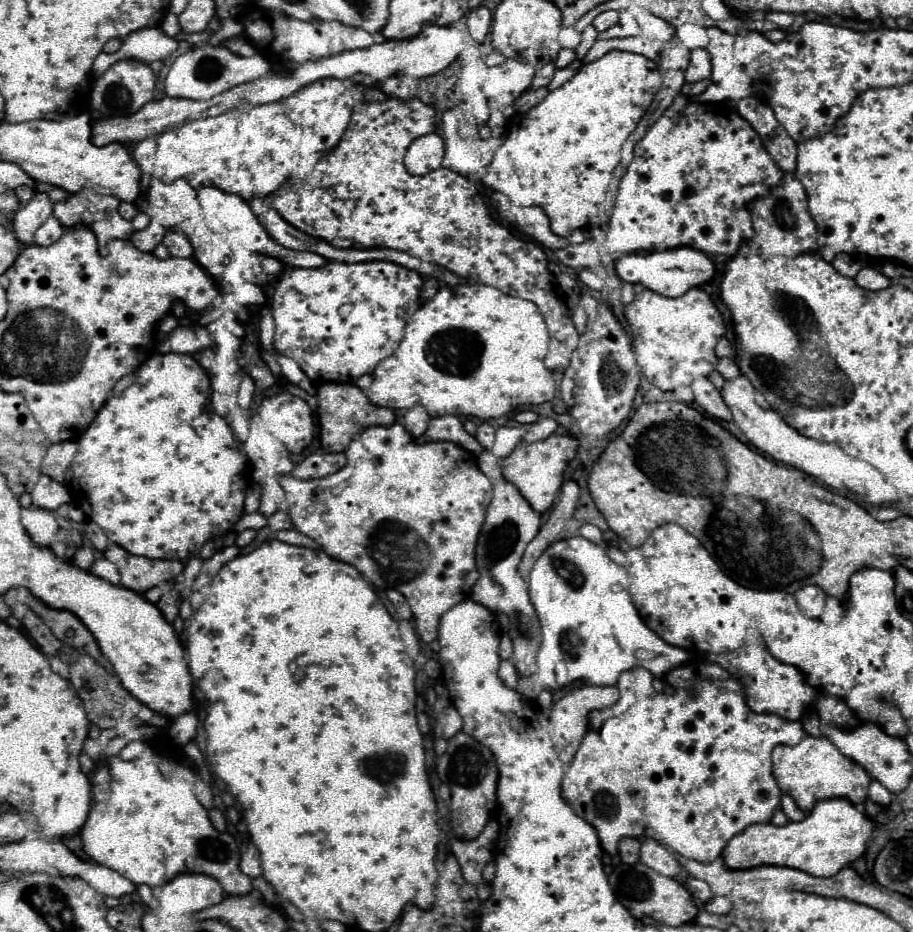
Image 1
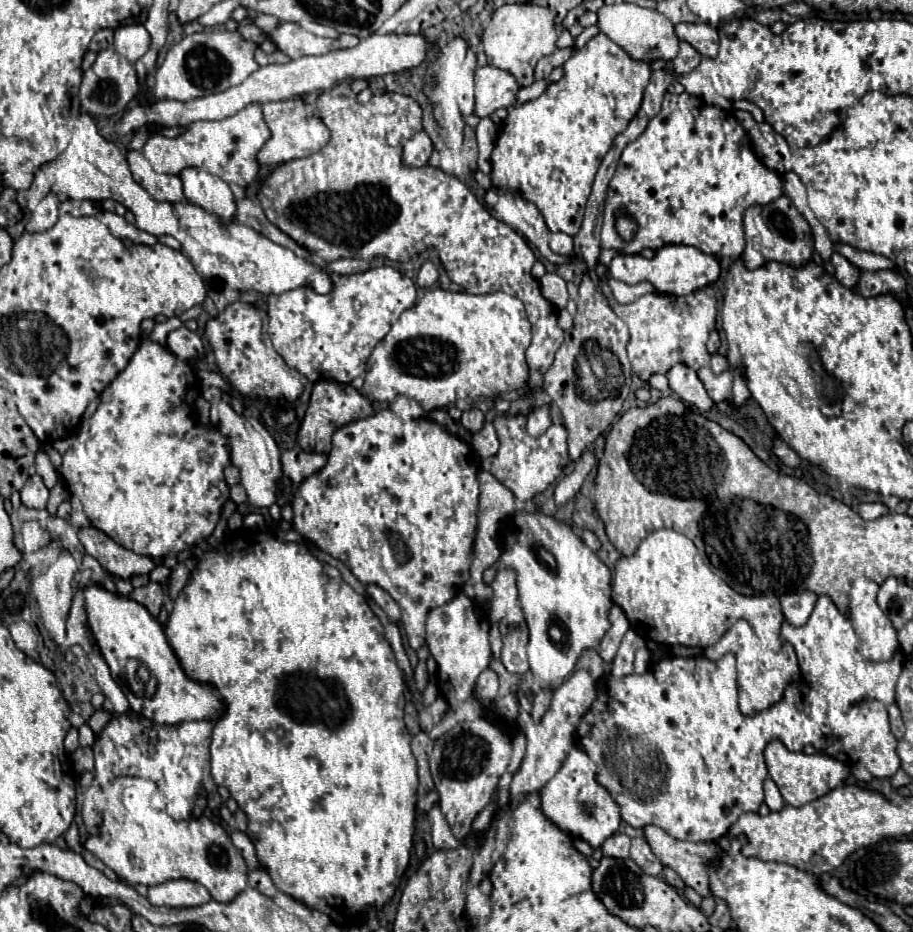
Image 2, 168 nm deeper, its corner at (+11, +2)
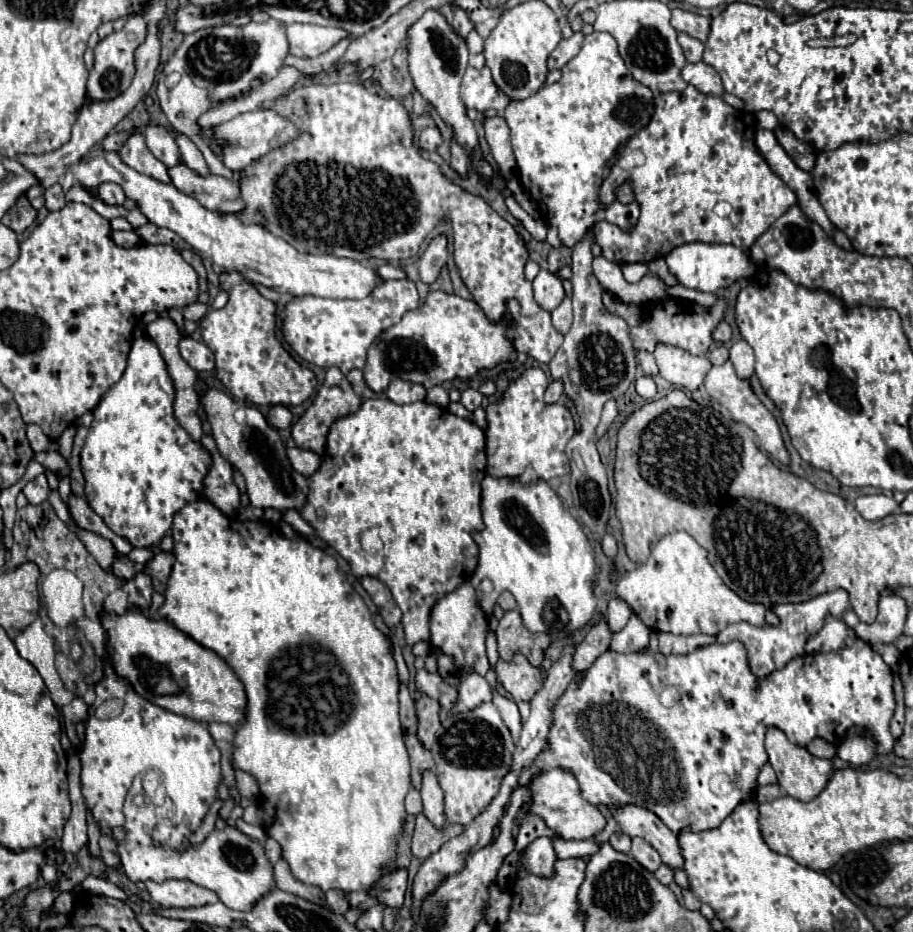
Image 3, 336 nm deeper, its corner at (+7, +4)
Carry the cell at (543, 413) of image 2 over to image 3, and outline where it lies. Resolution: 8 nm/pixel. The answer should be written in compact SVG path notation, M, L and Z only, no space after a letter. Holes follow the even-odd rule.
M553 379L553 381L549 383L547 391L545 391L545 403L555 403L555 401L559 401L561 393L563 393L563 383L561 383L559 379Z

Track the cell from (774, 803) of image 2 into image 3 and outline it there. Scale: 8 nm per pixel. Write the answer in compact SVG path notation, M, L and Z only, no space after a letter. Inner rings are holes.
M765 763L761 769L759 769L759 779L757 779L759 785L769 785L769 783L777 783L777 777L775 777L775 771L769 763Z

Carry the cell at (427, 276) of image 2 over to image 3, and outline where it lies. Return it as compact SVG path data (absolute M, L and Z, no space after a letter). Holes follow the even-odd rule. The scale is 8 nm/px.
M437 235L429 247L425 249L425 253L421 255L421 265L419 265L419 273L421 273L421 281L423 283L433 283L439 277L441 267L447 261L447 237L445 235Z

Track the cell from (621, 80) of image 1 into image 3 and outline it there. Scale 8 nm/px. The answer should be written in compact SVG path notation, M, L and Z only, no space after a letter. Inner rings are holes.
M595 31L587 35L579 55L573 57L561 69L561 73L563 77L557 83L543 85L535 95L527 97L525 101L511 101L505 109L503 119L511 129L511 145L515 151L521 185L537 203L541 215L545 215L543 219L559 229L561 243L565 247L573 247L585 237L587 229L591 229L595 223L603 219L623 229L631 229L637 223L639 219L637 203L621 205L619 201L613 201L607 209L601 205L599 181L605 177L603 171L607 161L651 121L655 105L651 89L643 87L639 81L633 79L633 75L629 73L617 51L615 39L607 33Z

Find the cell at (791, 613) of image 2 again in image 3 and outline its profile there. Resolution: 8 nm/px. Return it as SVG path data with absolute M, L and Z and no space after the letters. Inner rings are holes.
M843 589L831 591L831 593L823 593L817 595L805 603L785 603L785 605L777 605L777 617L779 617L779 627L755 627L751 623L731 623L727 625L723 631L717 633L717 641L719 643L729 643L733 639L739 639L745 643L747 651L749 651L749 667L753 669L755 675L767 675L783 665L787 665L793 657L803 655L803 647L807 643L809 637L813 637L817 631L821 631L821 627L825 625L825 619L829 615L833 617L843 617L845 609L849 609L849 595Z

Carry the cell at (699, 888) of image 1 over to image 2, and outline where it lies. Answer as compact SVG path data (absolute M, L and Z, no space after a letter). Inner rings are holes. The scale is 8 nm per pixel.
M669 867L663 869L663 879L665 879L669 885L673 885L677 891L681 891L681 893L683 893L683 889L687 887L687 885L681 881L681 877L679 877L673 869L669 869Z

